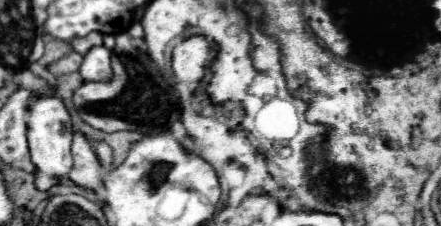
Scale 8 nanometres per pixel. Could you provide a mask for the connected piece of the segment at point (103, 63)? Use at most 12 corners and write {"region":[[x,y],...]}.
{"region":[[94,47],[84,55],[84,81],[110,81],[112,51]]}

